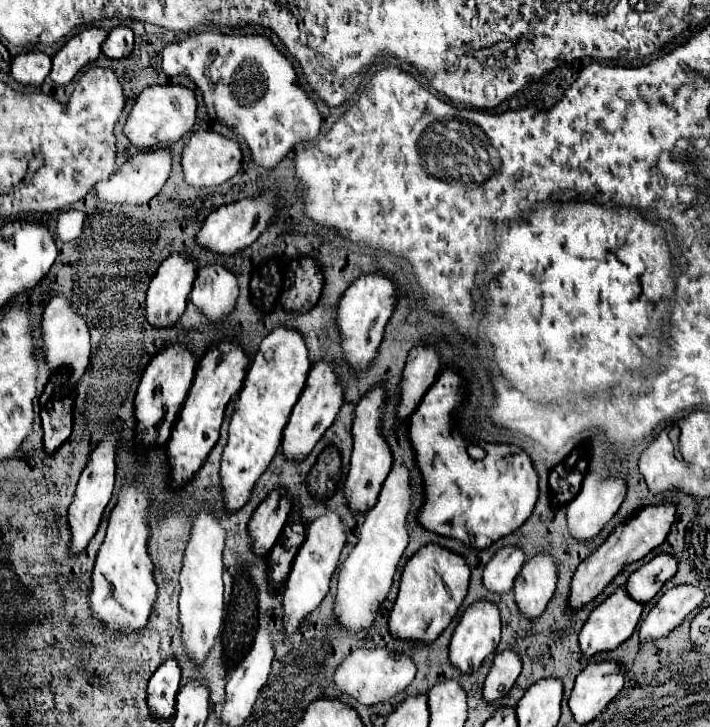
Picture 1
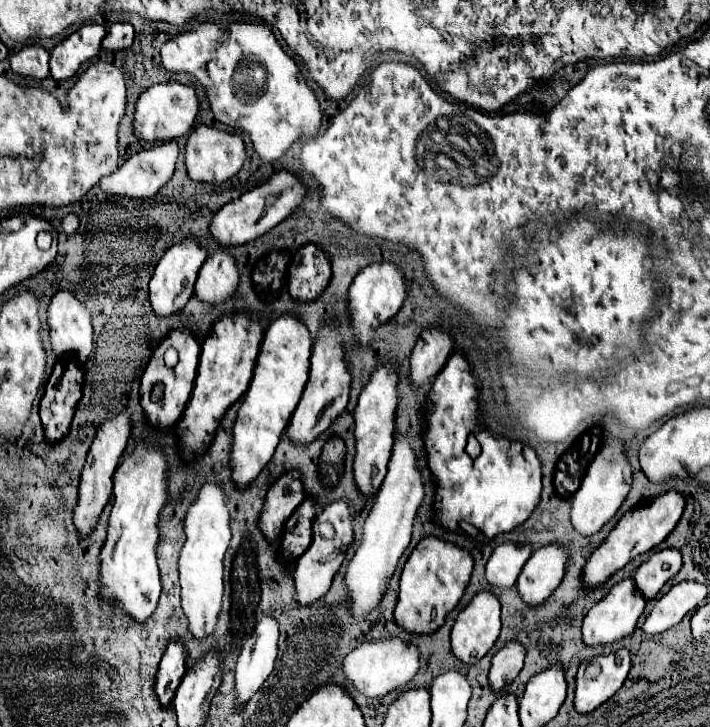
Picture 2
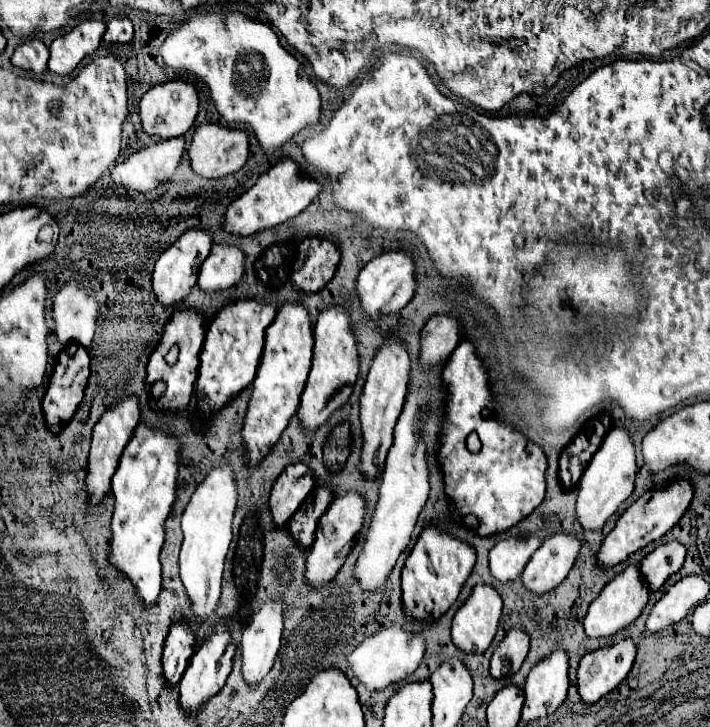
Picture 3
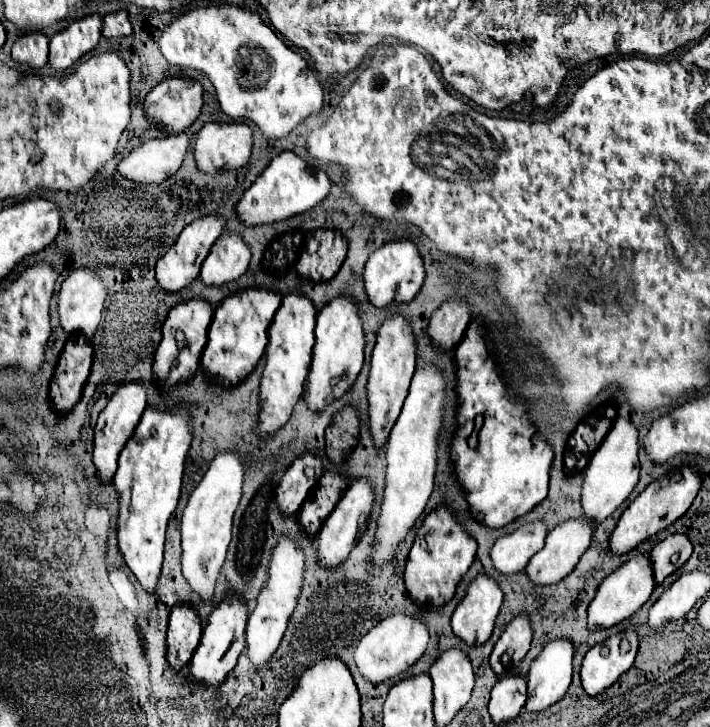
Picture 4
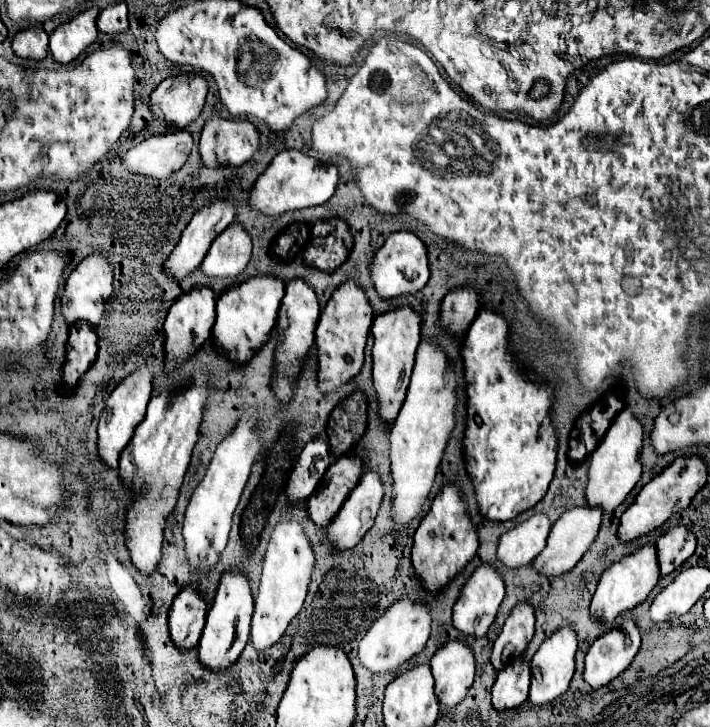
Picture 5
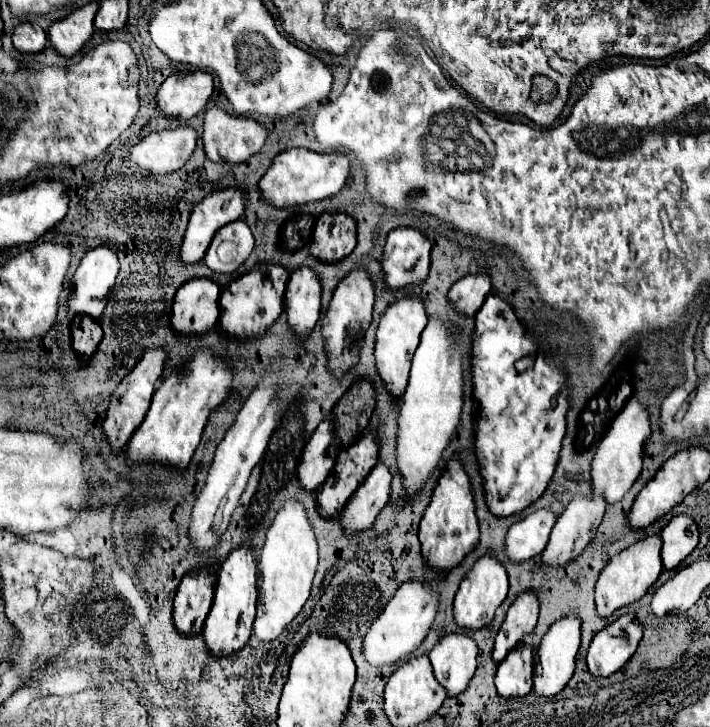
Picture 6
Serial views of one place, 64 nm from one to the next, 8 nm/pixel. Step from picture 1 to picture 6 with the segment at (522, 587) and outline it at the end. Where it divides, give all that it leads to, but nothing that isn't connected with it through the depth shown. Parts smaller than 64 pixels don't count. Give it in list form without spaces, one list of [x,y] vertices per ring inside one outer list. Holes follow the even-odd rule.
[[[594,492],[576,494],[574,500],[560,514],[560,518],[558,518],[558,522],[556,522],[552,534],[550,534],[550,542],[548,542],[546,550],[542,552],[542,560],[546,564],[560,566],[560,564],[566,564],[572,558],[576,558],[584,550],[588,540],[596,534],[596,528],[598,528],[602,516],[604,516],[604,508],[606,508],[606,500],[600,494],[594,494]]]

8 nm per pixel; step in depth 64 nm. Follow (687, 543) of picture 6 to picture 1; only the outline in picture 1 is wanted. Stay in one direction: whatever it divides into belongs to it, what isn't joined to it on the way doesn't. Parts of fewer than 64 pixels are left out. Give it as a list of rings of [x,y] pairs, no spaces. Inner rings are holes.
[[[658,554],[648,564],[640,566],[626,582],[628,594],[636,602],[650,602],[660,588],[678,572],[678,560],[672,554]]]

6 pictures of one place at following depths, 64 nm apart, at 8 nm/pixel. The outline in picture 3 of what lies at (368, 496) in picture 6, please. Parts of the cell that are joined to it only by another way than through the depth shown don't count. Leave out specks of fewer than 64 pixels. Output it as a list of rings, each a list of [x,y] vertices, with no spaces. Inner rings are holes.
[[[350,490],[348,494],[334,498],[330,508],[326,510],[326,514],[318,522],[316,538],[314,538],[314,544],[310,548],[308,560],[306,560],[306,578],[308,578],[310,584],[320,586],[320,584],[332,580],[332,576],[336,576],[336,572],[344,564],[346,556],[350,554],[352,546],[356,544],[356,538],[362,530],[364,514],[366,514],[366,500],[360,492]]]

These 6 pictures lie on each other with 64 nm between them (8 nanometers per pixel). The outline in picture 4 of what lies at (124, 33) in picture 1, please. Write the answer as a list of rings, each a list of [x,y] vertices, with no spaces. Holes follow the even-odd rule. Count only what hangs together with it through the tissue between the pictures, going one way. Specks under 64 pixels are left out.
[[[118,10],[102,18],[102,36],[122,38],[122,36],[130,36],[130,32],[132,32],[132,26],[130,26],[126,10]]]

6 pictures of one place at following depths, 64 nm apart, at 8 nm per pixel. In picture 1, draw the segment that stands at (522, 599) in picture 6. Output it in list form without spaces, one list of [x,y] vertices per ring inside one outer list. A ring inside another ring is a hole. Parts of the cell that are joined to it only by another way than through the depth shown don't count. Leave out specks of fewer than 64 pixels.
[[[504,650],[504,652],[496,654],[490,674],[486,676],[484,700],[494,702],[494,700],[506,696],[508,690],[512,688],[512,684],[516,682],[520,670],[522,670],[522,662],[514,650]]]

